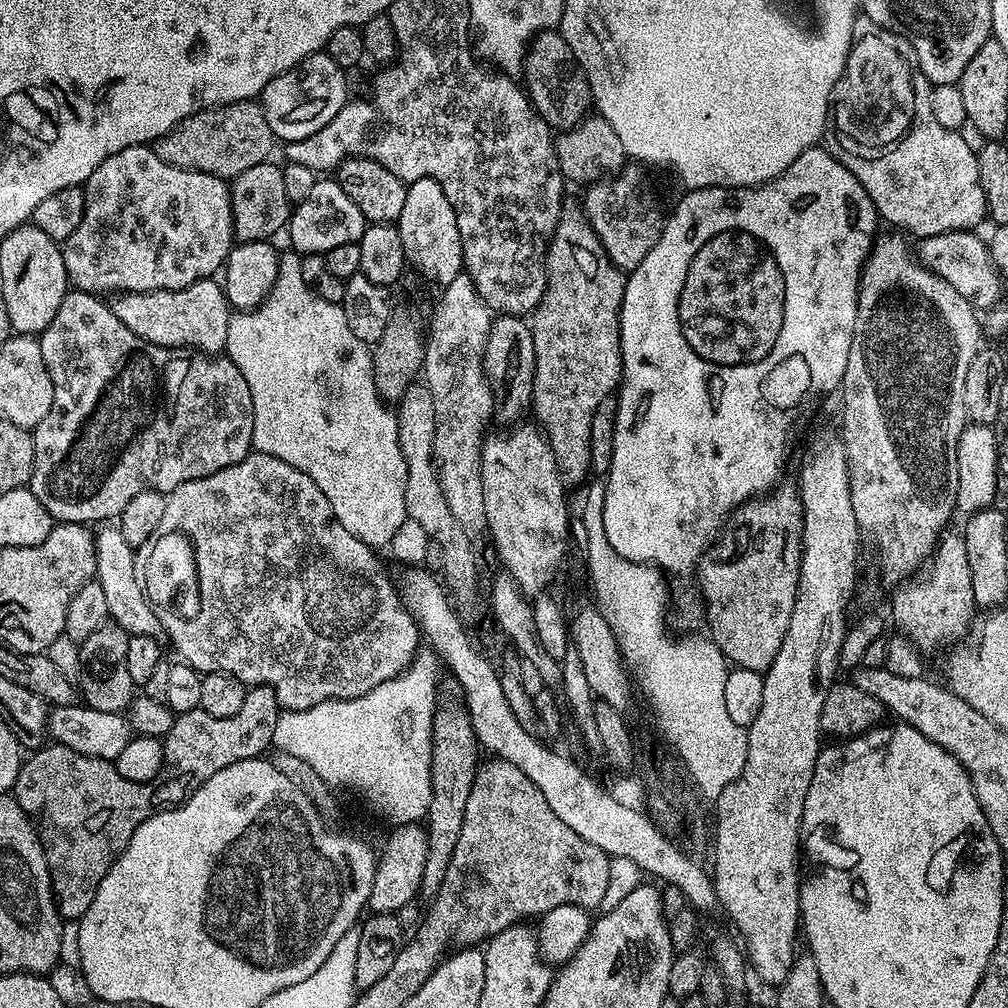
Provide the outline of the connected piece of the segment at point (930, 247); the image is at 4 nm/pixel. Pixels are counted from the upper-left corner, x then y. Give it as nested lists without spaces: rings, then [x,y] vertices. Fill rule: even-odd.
[[[975,231],[943,232],[933,236],[923,237],[918,244],[918,259],[938,278],[950,282],[962,298],[972,301],[977,309],[991,309],[1001,303],[1000,282],[1002,276],[997,271],[996,264],[991,258],[989,245],[976,237]]]

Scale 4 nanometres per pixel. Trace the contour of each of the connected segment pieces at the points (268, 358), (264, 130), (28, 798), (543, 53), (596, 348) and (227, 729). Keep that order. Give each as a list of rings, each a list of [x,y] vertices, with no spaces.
[[[285,251],[280,257],[278,278],[270,294],[257,308],[229,315],[224,329],[228,359],[242,370],[254,402],[255,451],[282,458],[302,470],[326,494],[338,522],[371,548],[387,547],[407,520],[405,510],[408,467],[398,440],[396,412],[386,406],[374,386],[372,348],[361,342],[346,322],[343,304],[318,298],[302,279],[301,257]]]
[[[255,99],[220,104],[217,108],[202,108],[178,122],[166,134],[153,140],[153,152],[170,166],[195,172],[205,172],[221,178],[235,178],[250,166],[258,166],[269,159],[274,137],[270,122],[266,122],[263,103]]]
[[[55,742],[29,756],[18,770],[14,795],[44,846],[56,908],[65,921],[79,922],[134,830],[157,807],[155,787],[122,778],[113,761],[78,754]]]
[[[559,30],[542,31],[532,39],[532,43],[528,45],[528,53],[524,56],[523,76],[526,95],[531,100],[533,109],[549,128],[553,130],[572,128],[589,115],[593,107],[590,82],[578,58],[574,58],[574,50],[570,50],[566,38],[562,38]]]
[[[565,207],[548,244],[548,285],[542,302],[530,314],[534,338],[534,382],[532,383],[531,415],[552,447],[561,480],[569,485],[590,476],[590,426],[602,398],[612,396],[620,383],[620,307],[624,301],[626,276],[616,267],[602,246],[598,234],[588,225],[579,207]]]
[[[258,684],[248,688],[246,702],[242,702],[242,710],[234,718],[214,718],[214,714],[206,714],[200,707],[179,713],[163,741],[165,769],[177,768],[181,776],[161,786],[161,805],[183,804],[193,788],[202,787],[206,778],[214,778],[218,770],[234,766],[234,762],[263,757],[267,753],[264,751],[273,747],[274,726],[278,726],[281,711],[274,690]]]

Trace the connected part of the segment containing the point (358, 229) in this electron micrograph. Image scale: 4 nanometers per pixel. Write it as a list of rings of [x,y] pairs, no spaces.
[[[317,179],[314,190],[302,198],[300,204],[295,205],[291,217],[286,225],[286,236],[292,239],[291,247],[304,256],[323,256],[334,250],[336,246],[359,244],[366,221],[362,210],[354,206],[354,202],[346,195],[346,190],[337,184],[335,179]]]

